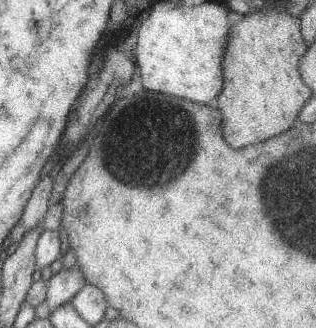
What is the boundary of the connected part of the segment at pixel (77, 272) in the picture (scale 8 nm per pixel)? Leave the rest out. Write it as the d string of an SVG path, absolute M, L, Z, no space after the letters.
M79 265L64 268L50 279L46 302L49 312L55 312L61 304L67 304L87 284Z

